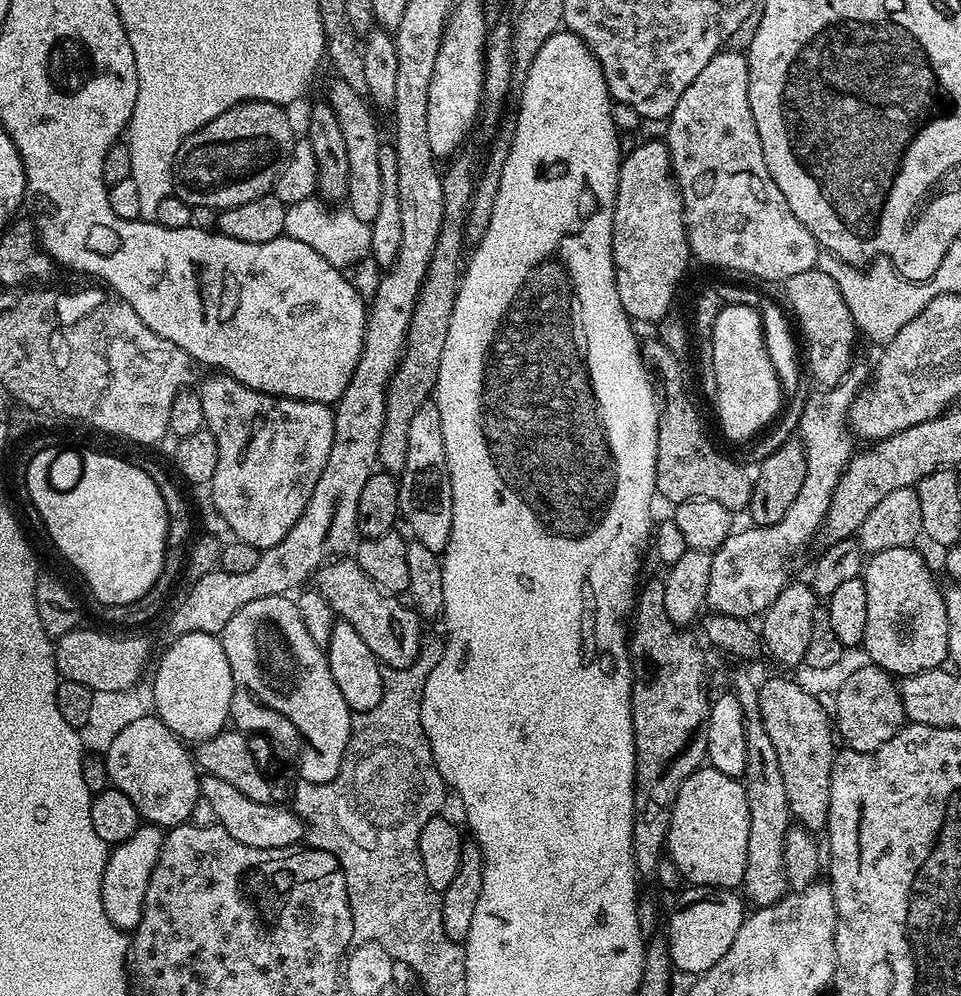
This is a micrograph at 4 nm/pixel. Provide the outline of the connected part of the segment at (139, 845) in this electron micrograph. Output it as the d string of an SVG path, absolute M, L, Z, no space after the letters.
M145 823L126 842L115 845L108 853L108 861L102 874L102 906L106 910L106 918L114 927L121 930L134 930L142 918L146 890L150 886L150 874L160 857L160 851L164 845L165 833L155 824Z

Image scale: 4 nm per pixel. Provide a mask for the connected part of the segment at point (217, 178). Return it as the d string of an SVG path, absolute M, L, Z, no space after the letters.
M245 100L244 103L235 104L230 110L218 114L218 118L199 128L192 136L186 137L176 155L176 163L172 165L175 199L180 199L184 204L193 204L196 208L223 210L269 195L276 187L280 168L288 160L292 146L298 139L297 133L292 133L292 124L284 112L287 111L279 104Z

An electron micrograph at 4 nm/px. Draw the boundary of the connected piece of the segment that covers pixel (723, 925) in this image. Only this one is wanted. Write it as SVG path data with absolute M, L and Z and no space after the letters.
M692 886L687 890L689 892L681 891L676 896L681 895L676 900L676 909L668 916L666 939L672 966L677 973L703 974L724 959L726 950L734 946L734 938L738 938L738 930L746 919L746 904L735 891L726 888Z

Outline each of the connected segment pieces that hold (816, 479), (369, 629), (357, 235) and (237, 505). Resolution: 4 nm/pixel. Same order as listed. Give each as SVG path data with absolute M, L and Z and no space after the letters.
M859 366L853 367L848 375L832 388L816 390L816 393L798 412L800 426L799 439L804 445L807 472L802 488L782 522L769 528L748 526L745 532L733 531L724 539L724 544L712 555L710 566L707 607L713 613L732 615L748 620L759 617L778 598L778 594L789 583L788 560L792 552L800 552L808 544L808 539L821 531L824 516L828 513L832 491L840 481L840 473L848 467L854 455L853 433L848 425L848 408L865 383L864 372Z
M337 558L329 560L327 564L324 564L316 571L314 588L315 591L320 593L322 598L326 598L326 602L330 602L330 606L343 623L354 626L354 630L358 630L358 635L361 636L362 642L366 642L366 646L370 646L370 650L381 663L388 663L391 668L405 668L410 666L412 660L418 658L422 647L422 639L420 640L421 617L413 609L406 607L395 595L381 590L356 565L355 559Z
M316 198L287 205L284 235L298 242L306 242L310 250L322 254L326 262L341 270L348 270L351 264L356 264L359 260L367 261L372 250L370 246L372 225L354 218L354 214L348 211L347 207L337 207L340 209L336 213L328 212L327 208L329 207Z
M212 374L198 388L202 402L204 428L214 436L218 444L218 466L210 481L212 504L235 539L259 548L273 548L282 542L310 502L318 478L330 458L330 446L334 442L335 411L329 405L313 400L295 400L289 396L272 396L259 392L227 374Z

